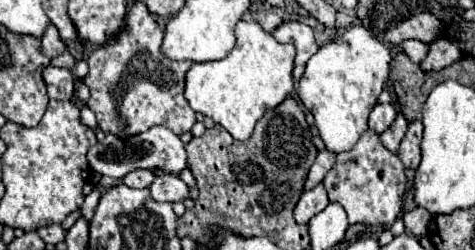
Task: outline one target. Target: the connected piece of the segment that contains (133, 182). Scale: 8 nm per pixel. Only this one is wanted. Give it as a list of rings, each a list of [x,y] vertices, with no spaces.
[[[136,169],[132,173],[128,173],[122,183],[126,183],[128,187],[136,187],[136,189],[144,189],[144,187],[150,187],[150,183],[154,181],[154,173],[152,171],[146,171],[146,169]]]

